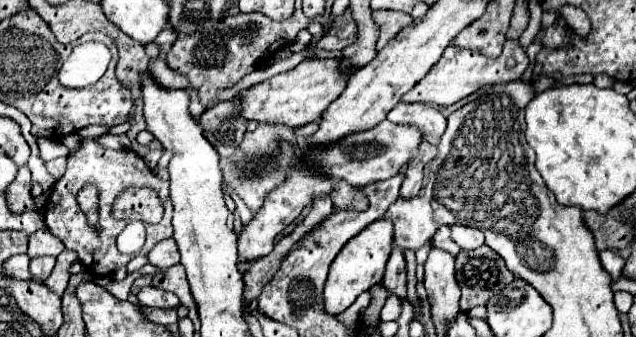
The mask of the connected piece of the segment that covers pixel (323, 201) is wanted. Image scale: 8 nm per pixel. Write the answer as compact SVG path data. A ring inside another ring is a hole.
M318 196L318 198L314 198L312 210L310 210L308 218L306 218L304 224L302 224L304 232L310 232L310 230L312 230L318 222L322 222L330 212L332 212L332 210L330 210L330 198L328 198L328 196Z

